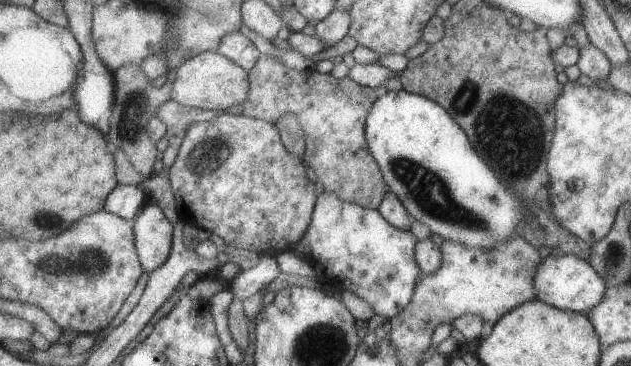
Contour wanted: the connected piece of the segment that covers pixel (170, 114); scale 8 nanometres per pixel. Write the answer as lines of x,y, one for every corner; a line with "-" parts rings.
168,99
160,105
160,109
156,109
156,116
166,125
165,137
167,139
167,147
164,153
164,167
169,167
176,158
180,138
185,135
187,128
192,123
204,122
212,119
216,114
222,111
200,110
199,108
188,108

